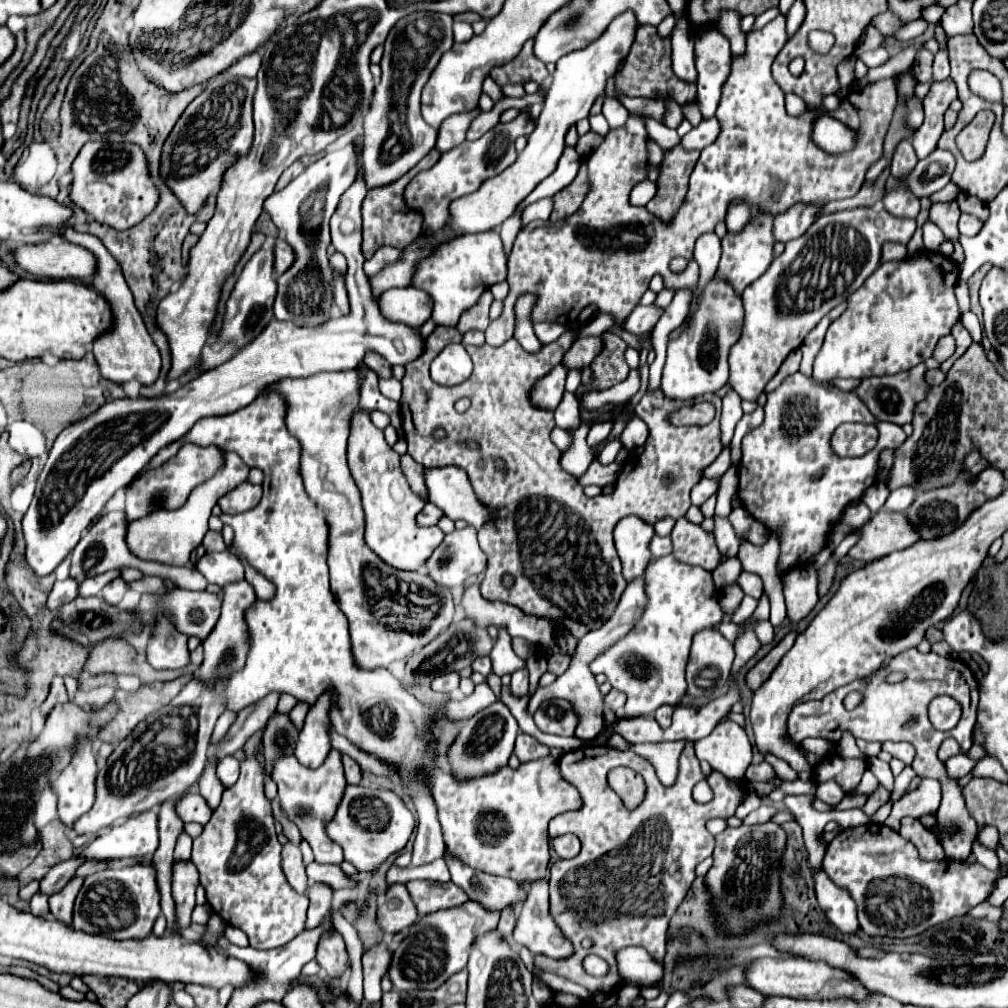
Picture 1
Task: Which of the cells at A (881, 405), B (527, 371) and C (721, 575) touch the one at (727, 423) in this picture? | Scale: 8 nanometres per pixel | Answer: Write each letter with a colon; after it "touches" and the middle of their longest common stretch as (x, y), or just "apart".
A: apart
B: touches (719, 424)
C: apart

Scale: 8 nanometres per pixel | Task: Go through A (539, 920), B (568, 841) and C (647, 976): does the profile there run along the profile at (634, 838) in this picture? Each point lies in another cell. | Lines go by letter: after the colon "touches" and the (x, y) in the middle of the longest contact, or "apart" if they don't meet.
A: touches (560, 930)
B: touches (578, 840)
C: touches (640, 946)

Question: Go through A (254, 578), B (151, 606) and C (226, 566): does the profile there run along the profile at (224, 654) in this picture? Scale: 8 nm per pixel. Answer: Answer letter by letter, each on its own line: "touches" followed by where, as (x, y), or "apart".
A: touches (252, 586)
B: touches (218, 617)
C: touches (232, 582)

